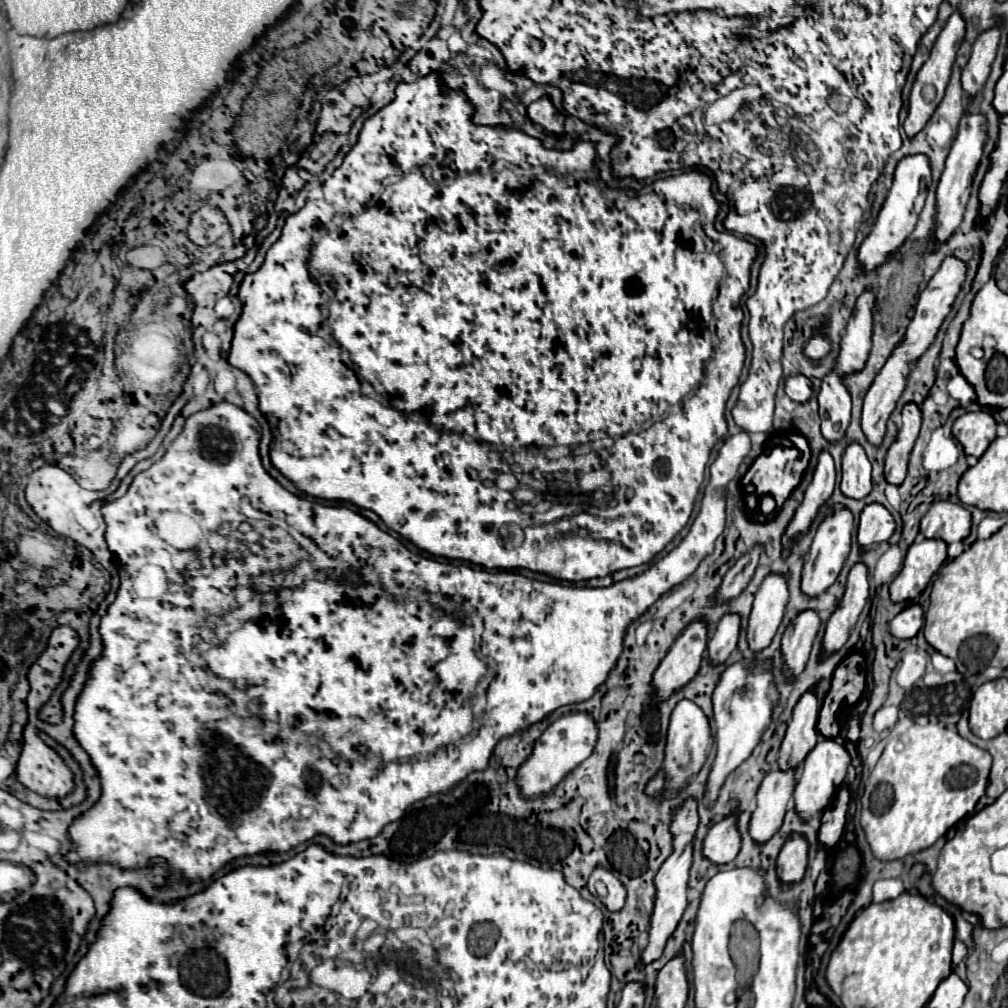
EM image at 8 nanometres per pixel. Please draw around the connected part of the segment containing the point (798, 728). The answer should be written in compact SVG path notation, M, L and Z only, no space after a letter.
M807 692L801 696L793 710L793 718L789 722L785 740L779 750L777 766L783 766L783 770L791 770L791 766L801 768L807 754L815 748L819 742L819 734L815 730L819 714L819 702L813 692Z

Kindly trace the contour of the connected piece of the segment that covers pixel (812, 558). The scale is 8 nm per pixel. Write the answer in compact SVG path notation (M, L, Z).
M833 506L829 510L827 518L817 528L817 534L815 534L811 550L809 550L809 560L803 566L803 574L801 574L801 592L803 594L807 594L809 598L817 598L837 580L837 576L843 568L843 562L851 550L851 532L853 532L853 514L849 510L845 510L843 506Z

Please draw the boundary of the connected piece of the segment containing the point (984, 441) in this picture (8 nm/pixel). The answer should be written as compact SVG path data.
M967 412L953 424L953 436L963 446L965 454L981 458L981 454L989 448L989 444L995 440L995 426L991 414L987 412Z

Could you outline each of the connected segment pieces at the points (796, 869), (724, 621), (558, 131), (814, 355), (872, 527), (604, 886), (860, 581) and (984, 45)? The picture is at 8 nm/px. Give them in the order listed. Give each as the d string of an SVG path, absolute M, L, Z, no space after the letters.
M793 834L777 858L777 876L783 884L799 884L807 868L807 840Z
M737 614L723 616L707 642L709 662L713 666L723 664L729 658L729 654L737 648L737 638L739 638L739 616Z
M547 96L529 104L527 114L533 124L543 126L549 134L555 134L557 138L565 136L565 114L559 114Z
M813 334L811 336L811 340L805 344L805 356L809 358L809 360L815 360L815 362L819 362L819 360L823 360L829 352L831 352L831 342L827 342L827 336L825 334Z
M869 504L861 512L859 528L857 528L857 544L861 550L869 544L887 542L895 530L893 516L881 504Z
M599 866L599 868L591 874L591 878L589 878L589 882L587 882L587 888L589 888L589 892L591 892L595 898L599 898L599 900L605 904L605 908L607 908L609 912L619 912L619 910L623 908L623 904L625 904L625 888L623 888L623 884L613 876L611 870L605 870L605 868Z
M855 564L847 578L845 596L825 624L825 634L823 634L823 642L821 642L823 658L827 658L827 654L839 652L839 648L845 646L849 632L855 626L855 622L865 606L867 594L869 594L867 568L863 564Z
M993 28L993 30L987 30L983 32L975 44L973 44L973 52L971 52L971 58L967 62L967 66L963 68L963 74L961 74L961 86L963 86L963 92L965 96L973 98L973 96L979 96L981 90L983 90L983 84L989 76L989 70L991 70L991 62L995 58L995 50L997 50L997 44L999 44L999 30Z

